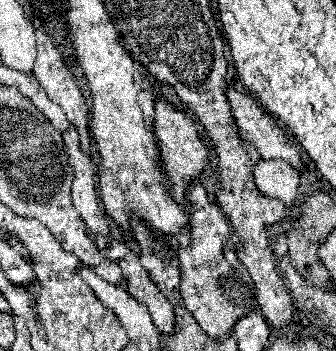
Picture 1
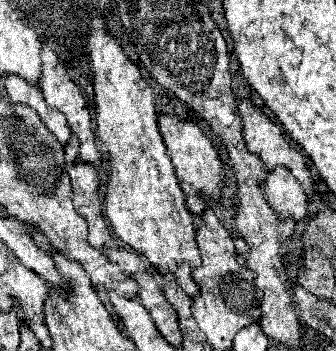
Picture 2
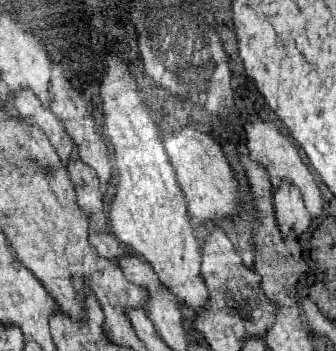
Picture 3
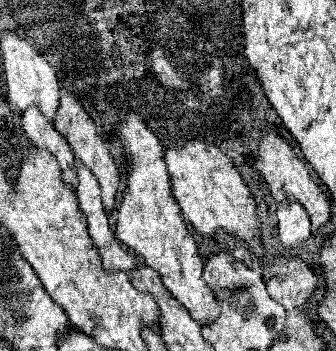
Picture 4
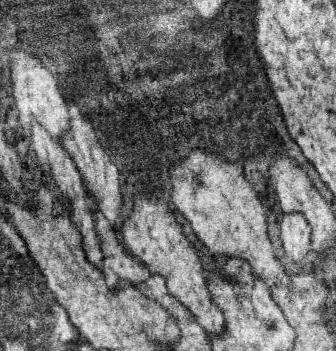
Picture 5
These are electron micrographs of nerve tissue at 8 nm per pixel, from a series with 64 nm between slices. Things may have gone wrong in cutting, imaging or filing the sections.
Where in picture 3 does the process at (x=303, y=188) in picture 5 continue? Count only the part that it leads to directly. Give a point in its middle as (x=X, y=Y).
(x=276, y=154)

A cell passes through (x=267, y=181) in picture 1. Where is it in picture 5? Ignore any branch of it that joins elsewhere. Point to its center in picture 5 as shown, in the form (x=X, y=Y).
(x=296, y=235)

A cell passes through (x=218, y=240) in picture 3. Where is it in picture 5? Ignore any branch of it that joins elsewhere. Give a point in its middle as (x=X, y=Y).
(x=257, y=333)

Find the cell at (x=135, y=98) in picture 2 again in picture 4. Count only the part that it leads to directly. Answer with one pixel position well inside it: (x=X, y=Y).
(x=149, y=221)

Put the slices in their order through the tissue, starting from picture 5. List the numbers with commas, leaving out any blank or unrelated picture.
5, 4, 3, 2, 1

